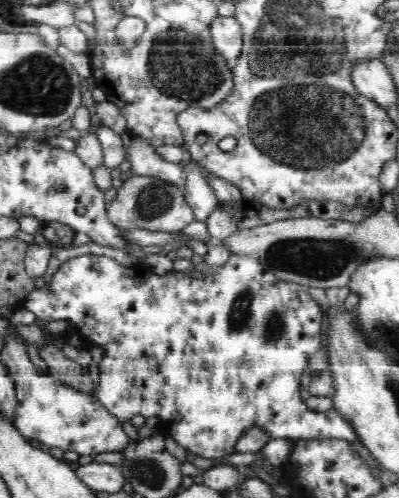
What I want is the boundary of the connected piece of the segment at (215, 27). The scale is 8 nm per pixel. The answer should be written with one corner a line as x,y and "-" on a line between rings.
217,16
208,25
213,44
226,60
229,68
232,68
235,61
239,58
243,46
242,26
238,23
235,16

